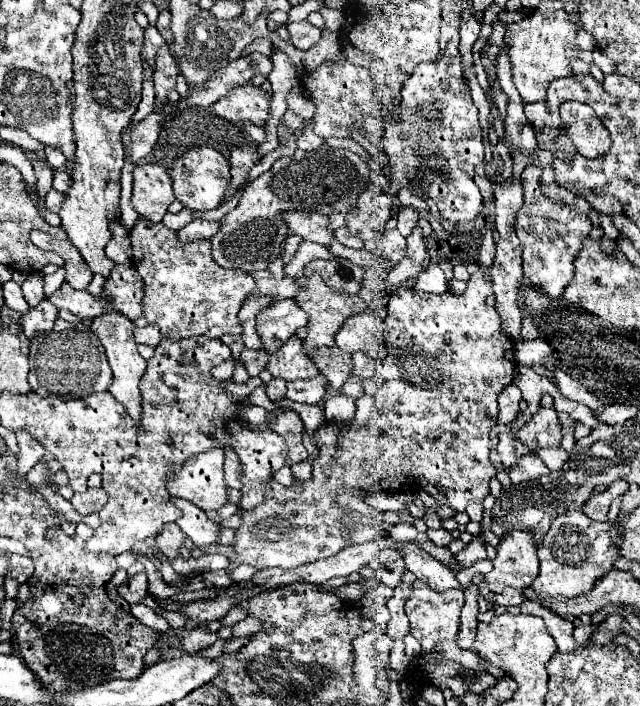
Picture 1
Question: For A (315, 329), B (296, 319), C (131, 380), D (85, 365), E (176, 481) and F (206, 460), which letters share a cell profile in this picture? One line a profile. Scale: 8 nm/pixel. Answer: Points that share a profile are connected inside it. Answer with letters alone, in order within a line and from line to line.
A
B
C
D
E F

